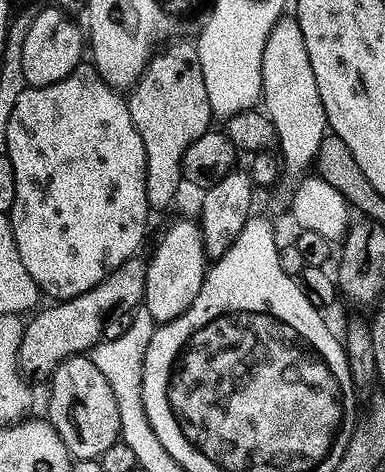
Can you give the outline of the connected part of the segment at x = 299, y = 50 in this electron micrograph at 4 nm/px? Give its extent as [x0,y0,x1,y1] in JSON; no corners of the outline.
[261,16,329,174]

